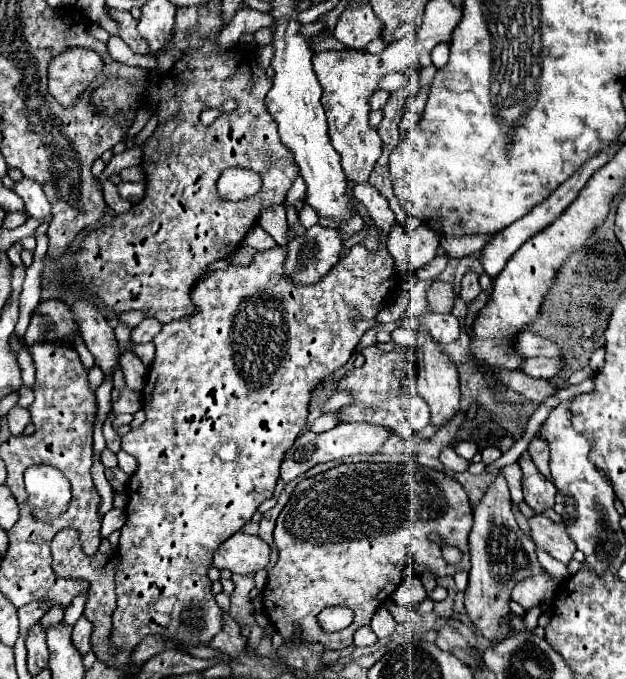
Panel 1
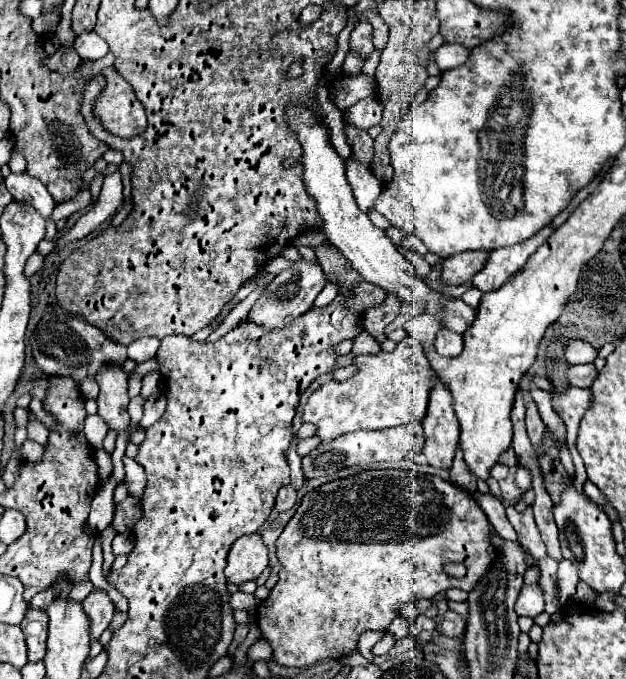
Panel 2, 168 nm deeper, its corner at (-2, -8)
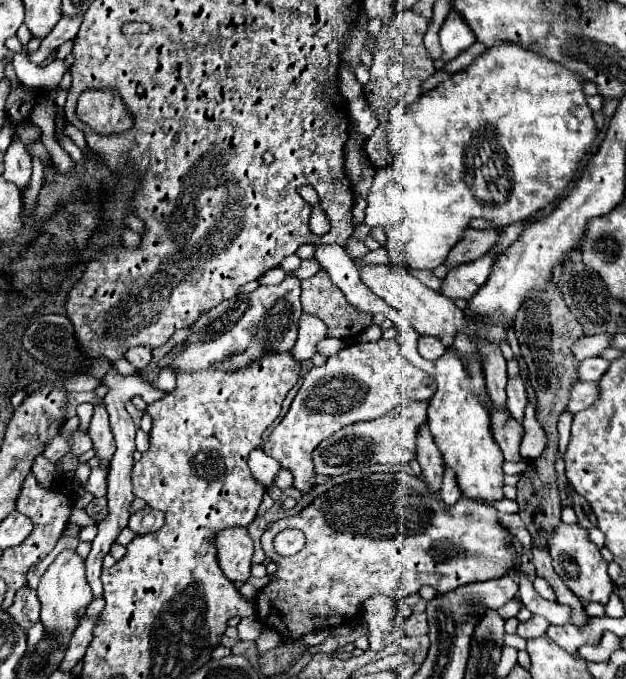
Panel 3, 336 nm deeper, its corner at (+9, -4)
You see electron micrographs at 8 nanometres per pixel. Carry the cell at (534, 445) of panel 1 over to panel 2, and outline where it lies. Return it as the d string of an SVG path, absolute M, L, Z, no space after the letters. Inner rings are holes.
M529 401L527 403L527 433L535 447L543 441L543 431L545 431L545 423L541 421L541 417L537 413L537 405L533 401Z

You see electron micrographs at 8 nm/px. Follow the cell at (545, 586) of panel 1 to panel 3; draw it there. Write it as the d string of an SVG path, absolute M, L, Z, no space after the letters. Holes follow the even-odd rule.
M514 597L512 601L508 601L508 603L506 603L504 607L500 607L498 611L500 611L500 615L504 615L504 619L510 619L510 617L516 617L520 609L522 609L522 601Z

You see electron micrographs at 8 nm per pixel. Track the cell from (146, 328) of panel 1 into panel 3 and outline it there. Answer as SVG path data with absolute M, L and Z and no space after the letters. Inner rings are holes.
M140 345L140 347L130 347L124 357L140 371L140 369L146 367L148 361L152 359L152 349L148 349L148 347L144 347L144 345Z

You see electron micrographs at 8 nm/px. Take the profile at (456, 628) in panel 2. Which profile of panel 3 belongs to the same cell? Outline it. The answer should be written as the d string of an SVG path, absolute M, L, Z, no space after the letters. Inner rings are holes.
M412 613L406 621L404 621L404 633L406 635L426 635L428 633L428 619L426 613Z

